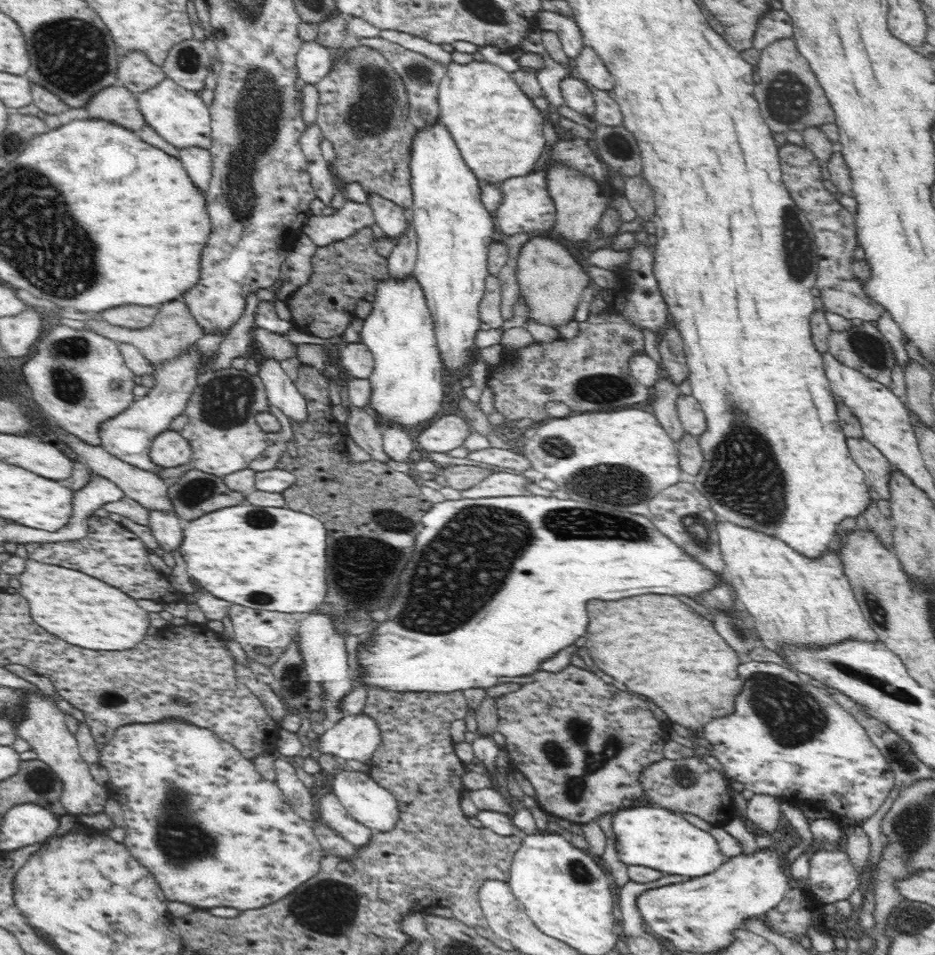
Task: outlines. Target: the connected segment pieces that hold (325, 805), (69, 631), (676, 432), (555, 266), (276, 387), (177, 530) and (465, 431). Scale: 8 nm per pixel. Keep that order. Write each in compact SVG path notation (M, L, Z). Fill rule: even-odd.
M326 793L320 798L316 814L323 824L357 848L361 849L372 840L373 831L356 821L334 793Z
M30 558L25 564L24 572L17 575L21 582L18 592L27 600L33 621L50 634L74 644L75 647L93 651L121 651L136 647L136 644L140 644L153 632L148 612L138 606L134 598L126 596L118 588L112 588L102 580L94 580L92 576L70 568L46 566ZM44 586L62 594L38 592L46 590Z
M663 373L653 387L656 400L652 402L650 412L654 414L658 423L664 426L664 431L666 431L670 438L676 441L676 444L679 444L680 439L685 435L676 405L676 400L680 396L679 388L667 376L664 376Z
M534 234L519 250L516 271L519 296L529 308L528 322L536 320L546 326L566 326L574 319L576 306L582 300L582 290L590 284L589 274L580 267L576 258L554 236Z
M264 358L259 366L260 378L265 386L267 400L272 407L282 411L291 423L304 425L309 420L307 401L286 373L280 361Z
M148 510L148 513L150 516L147 526L158 541L159 546L167 552L179 550L184 541L183 521L172 512Z
M447 415L434 420L428 428L424 428L416 443L427 452L448 452L463 446L466 438L472 433L468 421L460 416Z

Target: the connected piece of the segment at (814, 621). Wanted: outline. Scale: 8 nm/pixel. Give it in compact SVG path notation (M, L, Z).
M720 522L716 531L720 536L719 550L722 550L722 558L726 560L726 568L724 568L726 582L734 586L738 598L742 600L746 610L752 614L750 618L754 618L752 622L756 624L754 629L761 644L768 650L780 655L784 644L821 648L840 644L844 640L862 642L879 640L855 599L851 584L843 571L843 564L838 554L834 552L834 545L829 547L820 558L806 558L776 538L770 538L746 528L738 528L728 522Z

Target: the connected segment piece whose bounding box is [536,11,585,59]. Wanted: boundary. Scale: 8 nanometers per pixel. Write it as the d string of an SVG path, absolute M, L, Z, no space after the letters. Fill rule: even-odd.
M542 11L539 13L536 26L541 30L556 32L568 58L576 59L580 55L585 44L582 31L574 18L551 11Z

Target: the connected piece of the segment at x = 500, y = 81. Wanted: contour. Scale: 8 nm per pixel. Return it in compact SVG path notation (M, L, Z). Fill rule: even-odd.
M473 61L469 64L451 62L439 86L438 106L440 122L452 135L461 152L464 162L479 178L481 183L499 184L510 177L526 176L534 170L540 154L545 147L542 124L544 117L532 103L532 99L517 85L510 72L496 64Z

